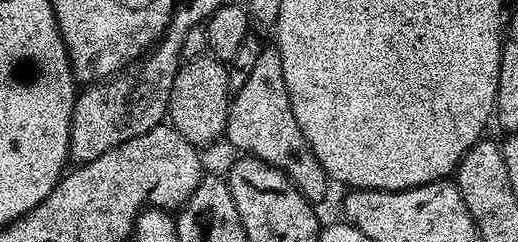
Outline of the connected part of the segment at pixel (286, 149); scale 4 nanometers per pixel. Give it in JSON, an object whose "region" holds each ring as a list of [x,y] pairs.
{"region":[[[263,47],[261,54],[252,65],[244,86],[233,93],[230,113],[226,119],[225,143],[239,148],[239,153],[254,156],[279,168],[311,202],[319,202],[326,196],[328,177],[324,166],[306,147],[306,139],[292,114],[292,102],[288,98],[288,86],[284,86],[284,62],[280,62],[277,47]]]}

